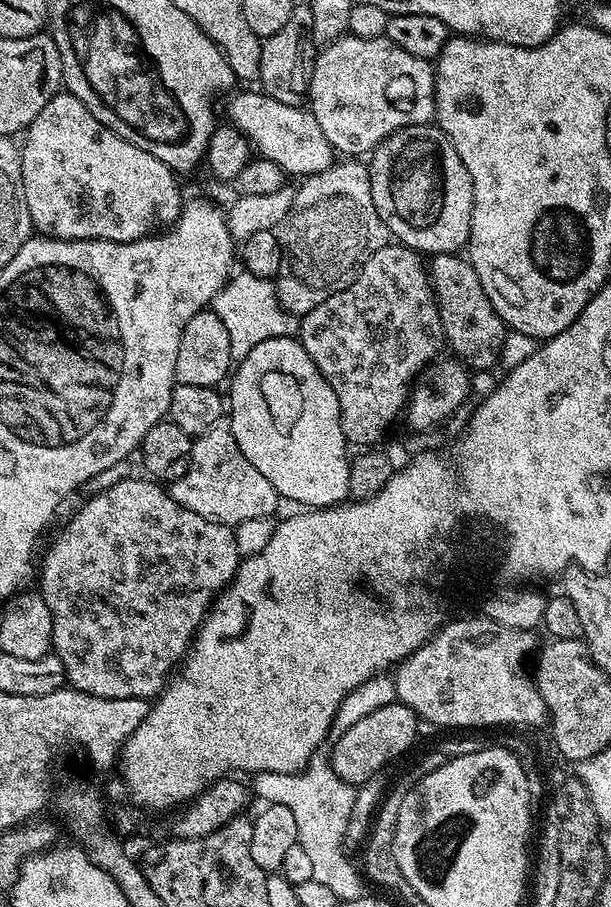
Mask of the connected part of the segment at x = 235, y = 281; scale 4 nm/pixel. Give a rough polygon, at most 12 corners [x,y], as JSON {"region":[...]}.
{"region":[[243,270],[212,299],[234,354],[293,337],[275,283]]}

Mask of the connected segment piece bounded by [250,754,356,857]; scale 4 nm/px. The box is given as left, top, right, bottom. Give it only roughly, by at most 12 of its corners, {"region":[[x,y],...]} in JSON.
{"region":[[331,763],[258,772],[251,791],[298,822],[298,843],[336,852],[356,797]]}

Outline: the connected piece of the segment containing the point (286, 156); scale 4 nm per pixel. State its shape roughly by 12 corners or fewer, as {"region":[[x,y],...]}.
{"region":[[237,91],[231,127],[289,177],[322,171],[311,111]]}

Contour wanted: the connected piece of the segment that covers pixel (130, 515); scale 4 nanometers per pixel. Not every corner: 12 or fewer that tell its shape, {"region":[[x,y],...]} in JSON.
{"region":[[148,478],[90,497],[38,595],[67,683],[164,691],[235,531]]}

